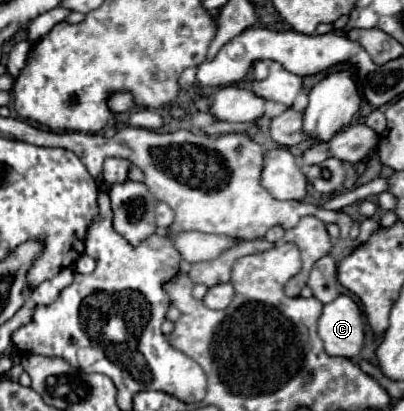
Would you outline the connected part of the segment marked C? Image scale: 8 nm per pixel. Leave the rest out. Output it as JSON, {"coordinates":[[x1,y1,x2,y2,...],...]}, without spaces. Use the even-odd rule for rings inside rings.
{"coordinates":[[344,294,324,304,318,320,318,336,330,356,358,356,364,344,364,318,358,304]]}

